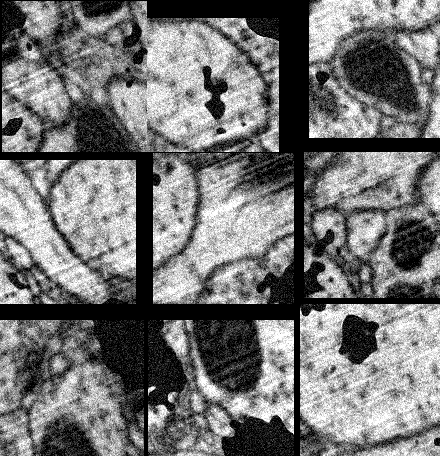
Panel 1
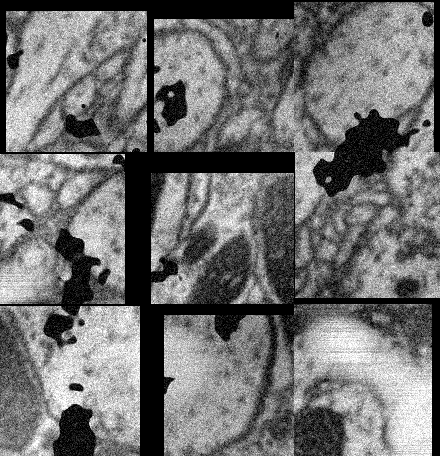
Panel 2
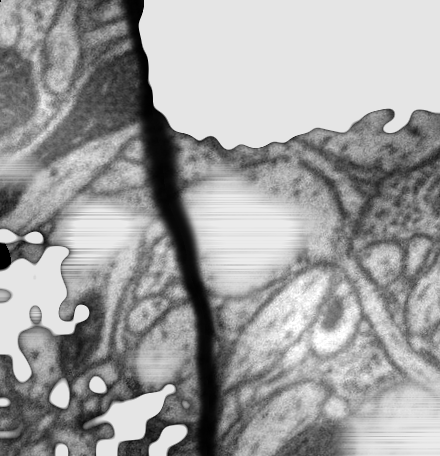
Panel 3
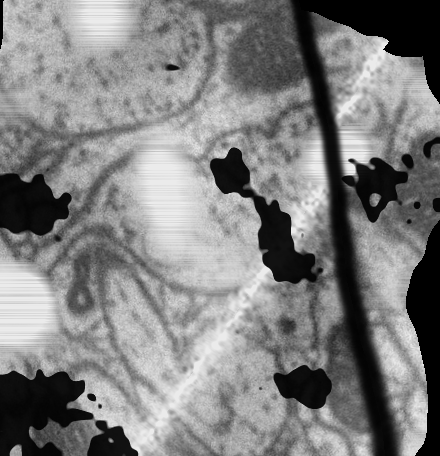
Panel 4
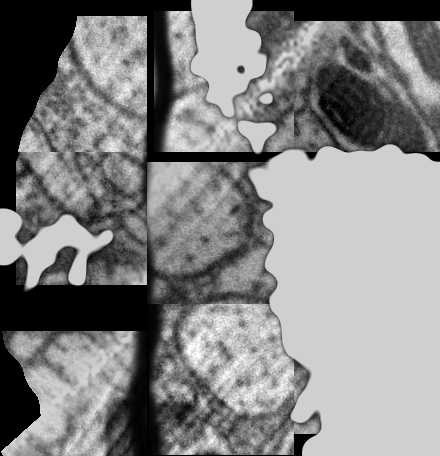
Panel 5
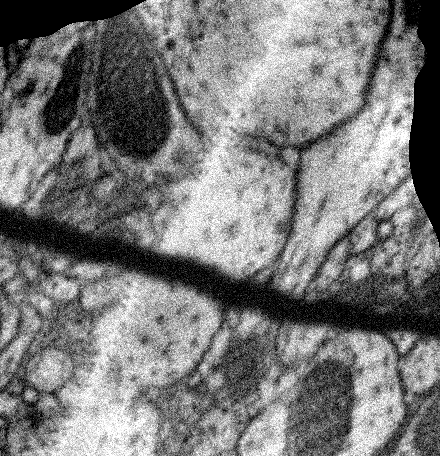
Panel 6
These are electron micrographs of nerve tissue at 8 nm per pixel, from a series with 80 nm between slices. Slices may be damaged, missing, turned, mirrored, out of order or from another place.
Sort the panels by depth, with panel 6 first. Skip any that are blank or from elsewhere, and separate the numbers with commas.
6, 2, 5, 3, 4, 1

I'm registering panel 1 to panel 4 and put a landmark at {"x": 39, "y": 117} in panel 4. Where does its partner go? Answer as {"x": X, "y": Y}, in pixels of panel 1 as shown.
{"x": 337, "y": 426}

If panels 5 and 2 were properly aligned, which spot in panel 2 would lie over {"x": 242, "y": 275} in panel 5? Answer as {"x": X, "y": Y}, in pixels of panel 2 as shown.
{"x": 297, "y": 147}

